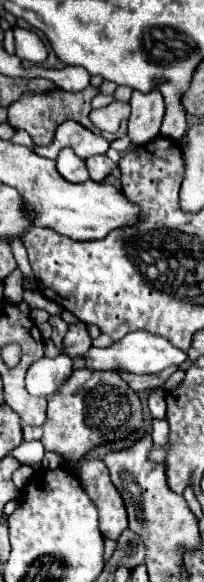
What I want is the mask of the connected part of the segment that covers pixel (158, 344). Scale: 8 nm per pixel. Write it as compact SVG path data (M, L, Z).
M136 330L132 334L126 334L122 340L114 342L110 348L90 348L86 352L86 366L92 370L114 370L122 368L134 374L152 374L152 372L162 372L168 366L180 366L186 362L186 352L180 348L172 346L168 338L158 336L158 334L148 334L146 330Z

